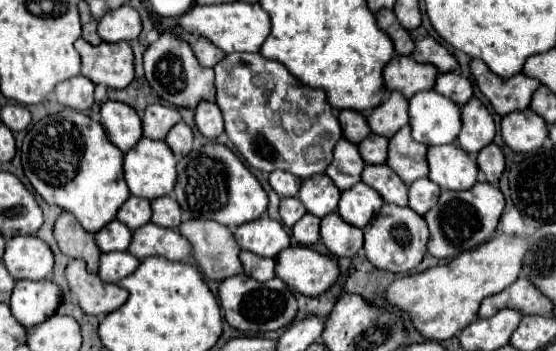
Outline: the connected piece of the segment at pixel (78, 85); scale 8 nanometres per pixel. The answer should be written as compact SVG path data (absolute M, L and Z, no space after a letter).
M76 75L64 83L58 83L54 93L60 105L76 111L88 111L94 105L94 83L84 75Z

